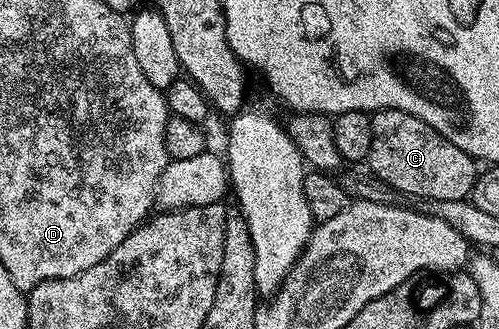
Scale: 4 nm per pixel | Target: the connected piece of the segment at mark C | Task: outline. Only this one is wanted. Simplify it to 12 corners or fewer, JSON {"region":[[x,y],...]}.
{"region":[[372,115],[366,167],[398,193],[458,201],[478,163],[426,121]]}

